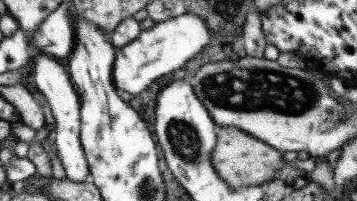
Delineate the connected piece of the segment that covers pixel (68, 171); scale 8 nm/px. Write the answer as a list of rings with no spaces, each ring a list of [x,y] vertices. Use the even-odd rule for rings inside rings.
[[[36,53],[32,57],[33,63],[29,67],[30,79],[33,82],[34,93],[41,94],[49,105],[51,117],[54,121],[53,135],[55,135],[55,148],[57,157],[61,161],[61,166],[65,170],[65,178],[73,183],[83,183],[89,180],[89,168],[83,155],[81,145],[79,145],[80,133],[80,99],[71,83],[70,77],[65,72],[63,61],[55,59],[46,53]]]

